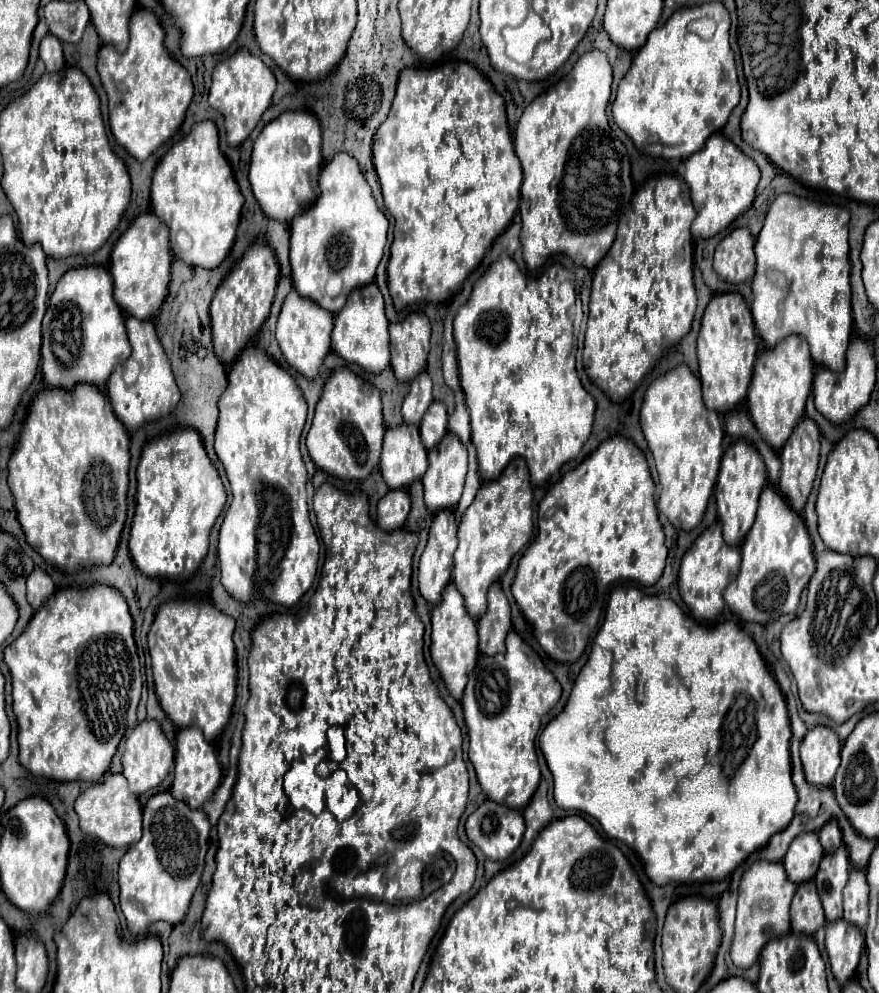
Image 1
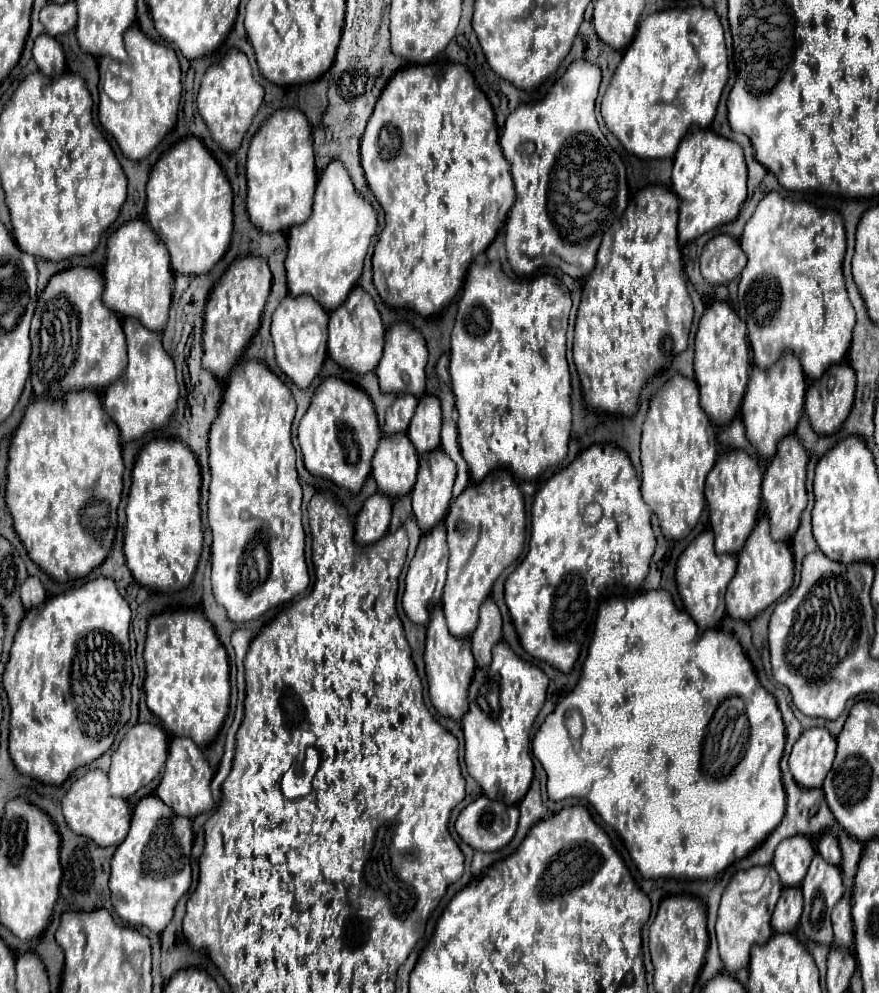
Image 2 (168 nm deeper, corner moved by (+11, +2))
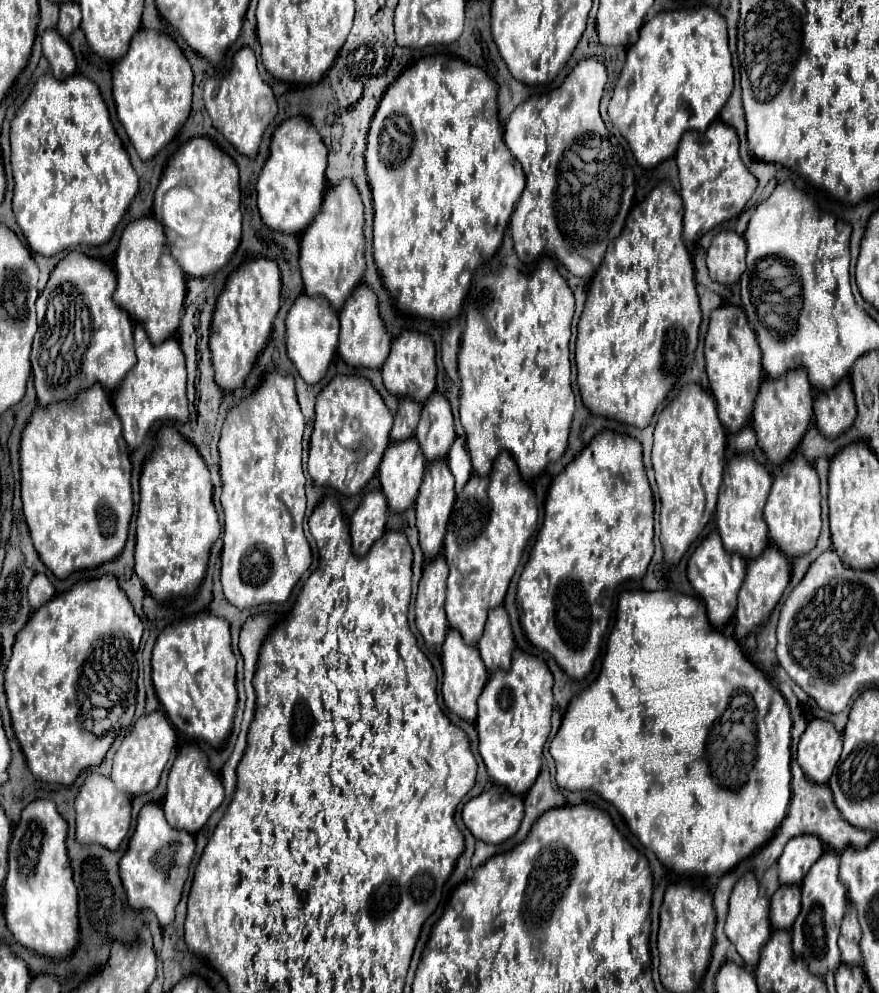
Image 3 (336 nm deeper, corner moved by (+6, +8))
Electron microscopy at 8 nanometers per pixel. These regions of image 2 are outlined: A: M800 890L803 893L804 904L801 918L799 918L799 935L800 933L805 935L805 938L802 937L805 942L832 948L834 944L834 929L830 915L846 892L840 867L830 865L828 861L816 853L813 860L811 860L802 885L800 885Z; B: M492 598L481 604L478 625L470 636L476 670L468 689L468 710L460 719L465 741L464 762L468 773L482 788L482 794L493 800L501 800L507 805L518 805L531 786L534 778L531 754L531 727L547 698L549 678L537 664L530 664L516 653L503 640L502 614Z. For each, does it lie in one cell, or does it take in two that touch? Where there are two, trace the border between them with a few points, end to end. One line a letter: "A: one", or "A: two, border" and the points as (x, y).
A: one
B: two, border (501, 639), (491, 649), (490, 662), (487, 665), (476, 668)

